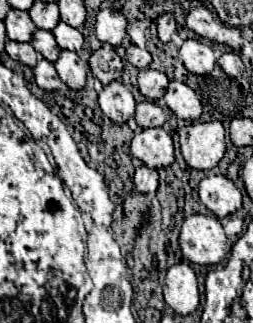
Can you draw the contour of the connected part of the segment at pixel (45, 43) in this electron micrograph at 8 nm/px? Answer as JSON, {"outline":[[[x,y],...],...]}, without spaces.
{"outline":[[[35,30],[33,40],[31,40],[31,46],[39,54],[43,54],[43,58],[47,58],[51,62],[55,62],[55,58],[59,58],[59,50],[61,48],[57,46],[53,32],[49,32],[49,30]]]}

